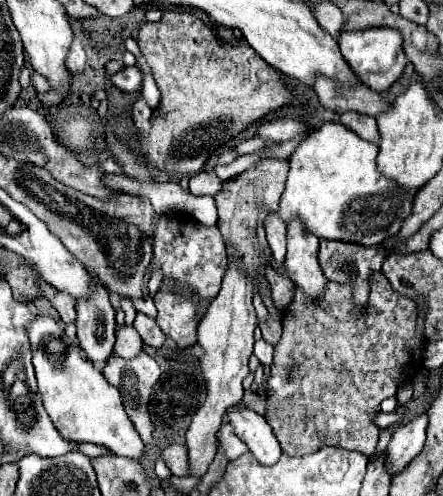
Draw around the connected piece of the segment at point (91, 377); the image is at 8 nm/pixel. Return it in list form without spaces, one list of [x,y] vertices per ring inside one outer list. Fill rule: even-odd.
[[[37,315],[29,325],[25,325],[25,331],[31,341],[33,367],[43,407],[47,409],[53,425],[57,425],[57,431],[71,441],[103,445],[119,457],[139,461],[143,457],[143,441],[133,429],[117,389],[105,381],[101,371],[95,369],[91,361],[85,361],[85,353],[69,341],[65,331],[51,317]]]

